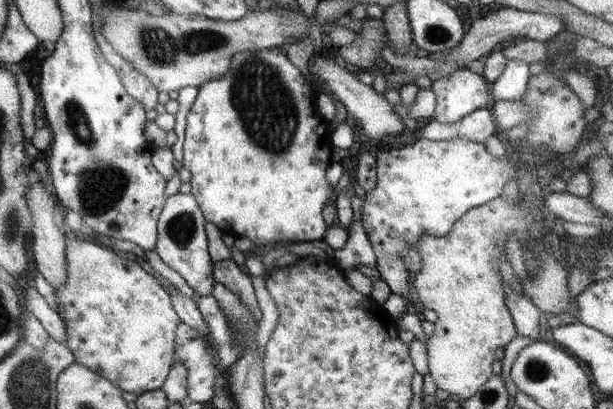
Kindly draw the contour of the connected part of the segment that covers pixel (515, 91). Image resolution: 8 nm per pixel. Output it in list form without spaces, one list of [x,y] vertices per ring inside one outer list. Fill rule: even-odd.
[[[507,60],[501,76],[489,84],[490,102],[521,99],[529,79],[528,64],[525,61]]]

